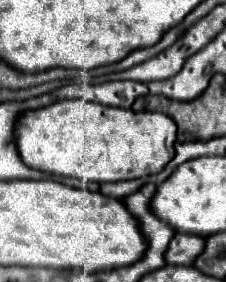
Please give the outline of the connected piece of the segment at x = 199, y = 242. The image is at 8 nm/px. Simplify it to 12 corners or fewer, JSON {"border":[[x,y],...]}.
{"border":[[174,234],[168,264],[194,264],[206,238]]}

